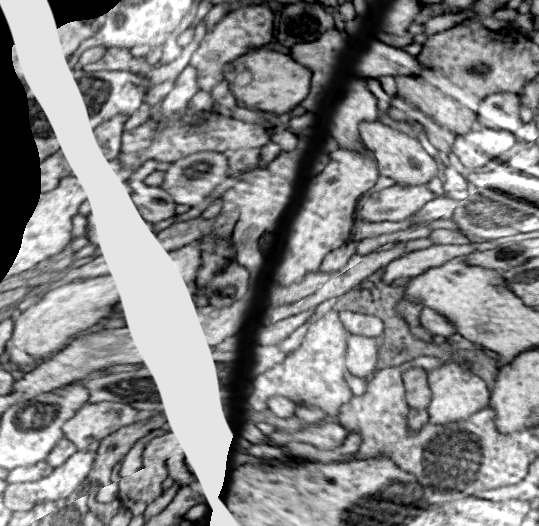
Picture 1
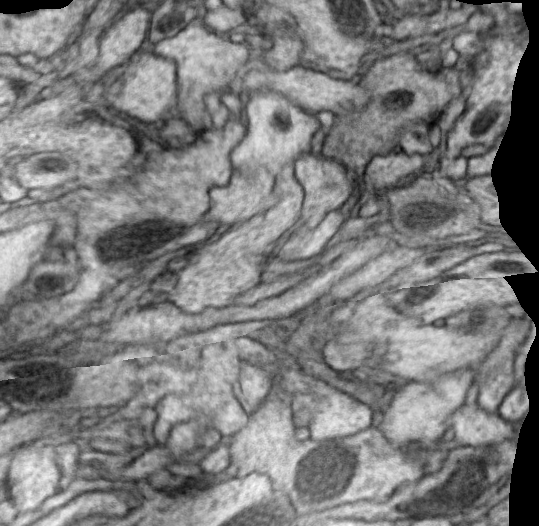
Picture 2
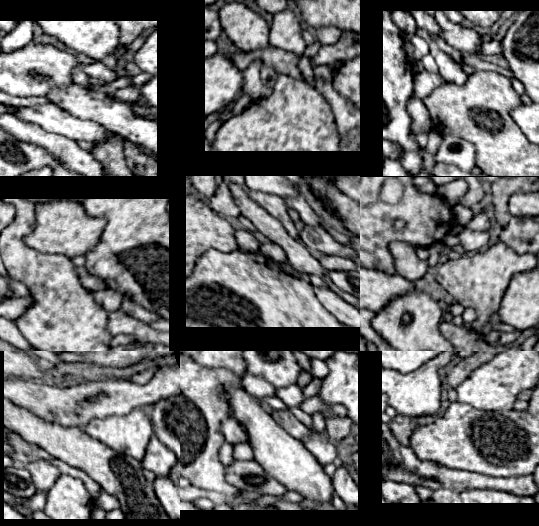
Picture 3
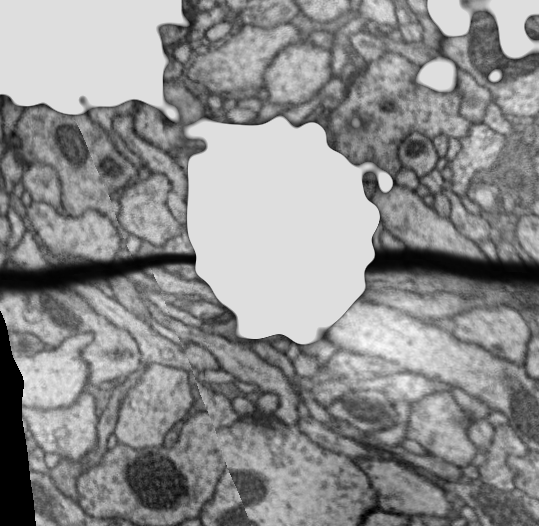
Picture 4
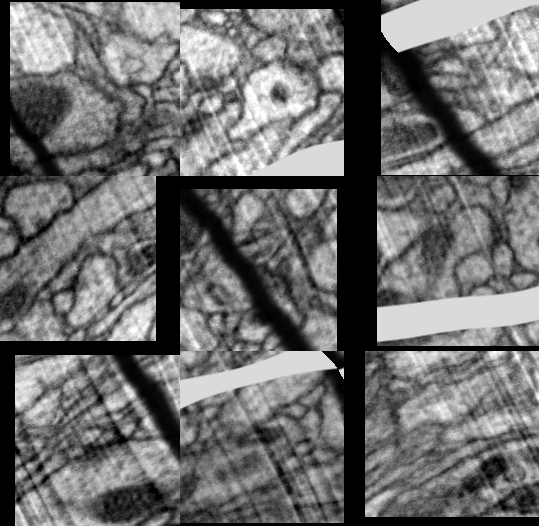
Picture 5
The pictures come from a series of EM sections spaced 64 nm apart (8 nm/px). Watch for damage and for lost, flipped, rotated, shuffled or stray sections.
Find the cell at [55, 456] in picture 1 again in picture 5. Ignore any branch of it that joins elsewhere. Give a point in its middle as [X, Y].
[2, 241]

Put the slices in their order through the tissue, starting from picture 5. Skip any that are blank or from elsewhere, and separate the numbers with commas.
5, 4, 3, 2, 1

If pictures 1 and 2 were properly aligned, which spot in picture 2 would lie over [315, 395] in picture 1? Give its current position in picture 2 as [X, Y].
[212, 417]

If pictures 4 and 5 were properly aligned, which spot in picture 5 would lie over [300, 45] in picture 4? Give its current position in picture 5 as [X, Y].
[326, 233]

